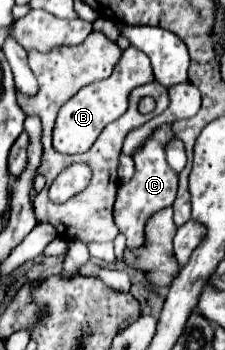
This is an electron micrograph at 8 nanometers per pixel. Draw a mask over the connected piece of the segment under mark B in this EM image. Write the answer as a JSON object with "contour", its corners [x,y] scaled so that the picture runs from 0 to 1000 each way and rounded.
{"contour":[[[564,137],[538,154],[538,171],[520,177],[502,211],[476,229],[369,246],[307,291],[289,291],[253,326],[244,366],[236,366],[236,423],[271,440],[360,440],[387,434],[449,371],[520,331],[547,326],[569,309],[573,263],[596,251],[649,240],[649,229],[684,229],[671,180],[649,154],[627,154],[609,137]]]}

